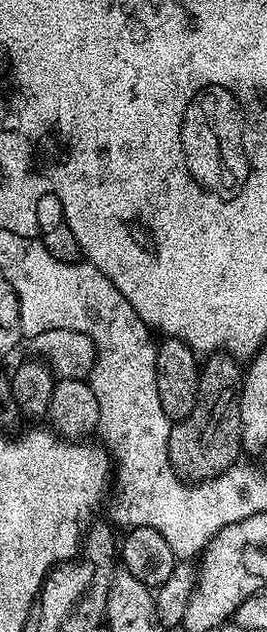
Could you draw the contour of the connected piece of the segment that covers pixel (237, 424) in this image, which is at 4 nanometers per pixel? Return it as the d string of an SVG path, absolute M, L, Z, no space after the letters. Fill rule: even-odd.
M219 357L216 363L207 366L202 370L199 381L199 396L197 405L193 405L193 413L189 417L178 420L172 426L169 433L169 449L167 456L171 462L171 468L175 470L175 475L188 485L204 485L211 479L217 478L230 472L235 466L235 458L241 455L243 445L243 434L241 433L241 405L239 404L241 395L237 388L241 383L241 371L234 358Z

